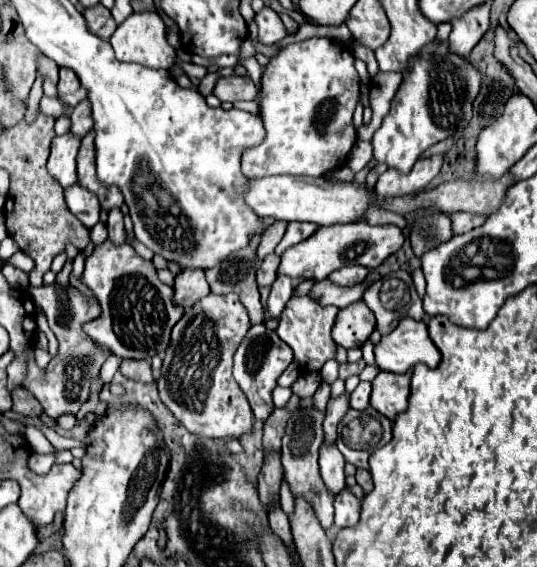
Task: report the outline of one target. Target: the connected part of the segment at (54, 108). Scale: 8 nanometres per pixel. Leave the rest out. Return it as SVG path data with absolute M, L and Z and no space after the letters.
M43 95L43 99L41 99L41 113L43 113L43 115L51 115L51 117L55 117L55 119L67 115L65 105L63 105L59 99L47 97L47 95Z

